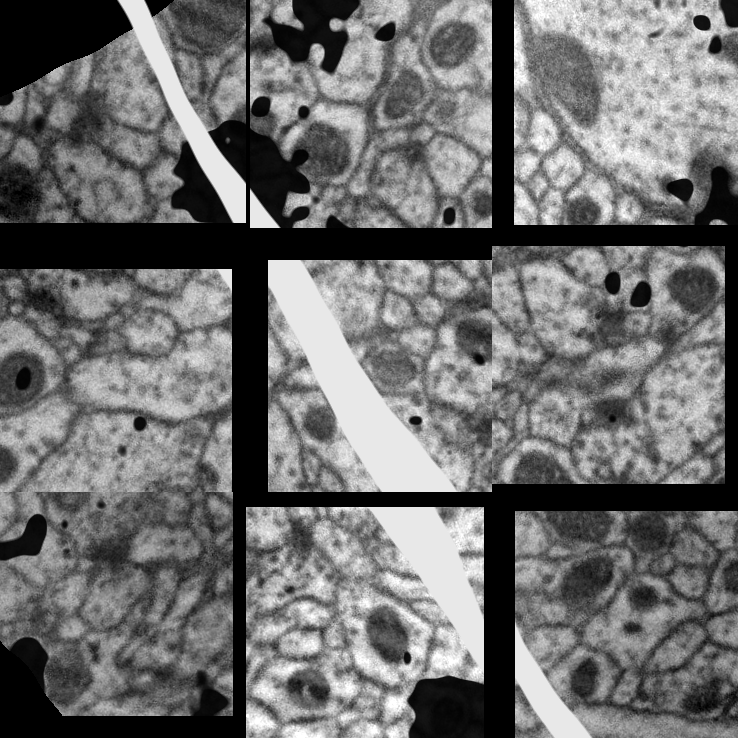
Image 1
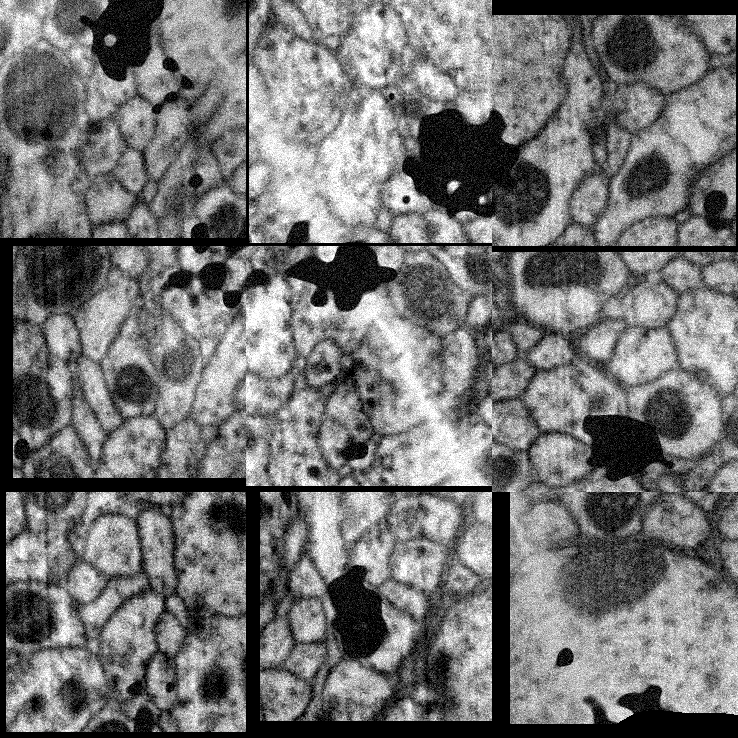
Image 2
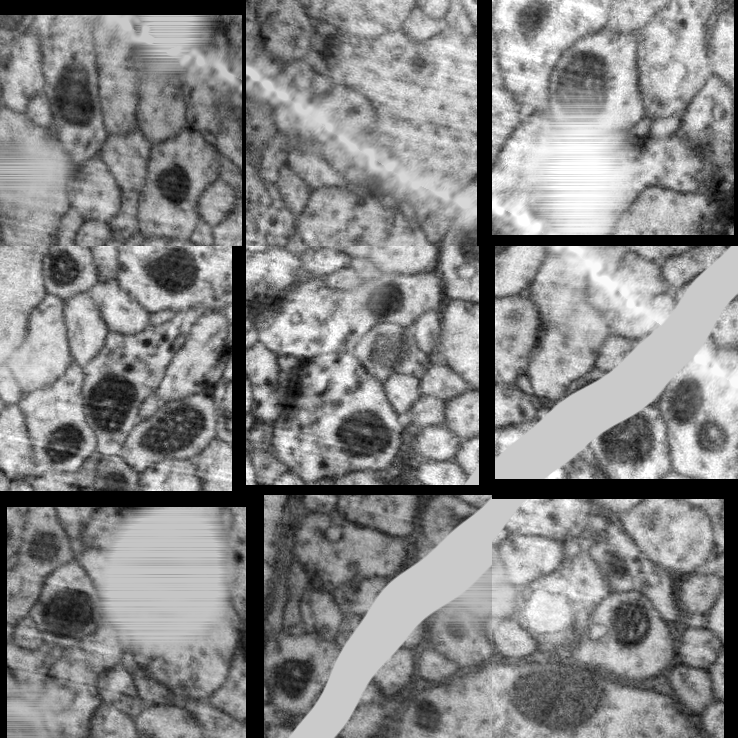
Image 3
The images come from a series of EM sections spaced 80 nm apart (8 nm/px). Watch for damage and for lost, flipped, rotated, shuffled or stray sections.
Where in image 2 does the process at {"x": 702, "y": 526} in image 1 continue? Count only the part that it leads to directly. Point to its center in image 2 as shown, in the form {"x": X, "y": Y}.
{"x": 156, "y": 533}

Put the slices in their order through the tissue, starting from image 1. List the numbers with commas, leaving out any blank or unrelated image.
1, 3, 2

